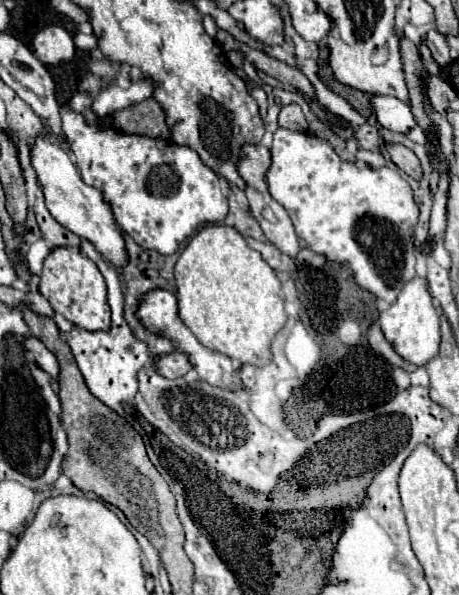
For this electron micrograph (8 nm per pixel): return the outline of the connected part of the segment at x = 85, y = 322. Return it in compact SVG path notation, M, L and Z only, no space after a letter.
M55 248L43 266L41 294L51 302L57 314L63 314L71 324L89 332L111 328L111 308L107 304L107 286L93 260L83 256L79 248Z

